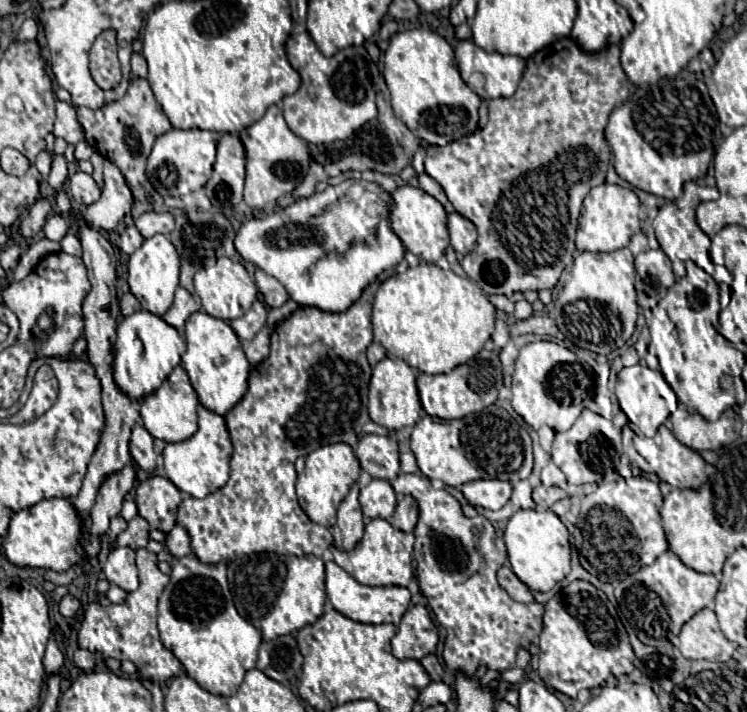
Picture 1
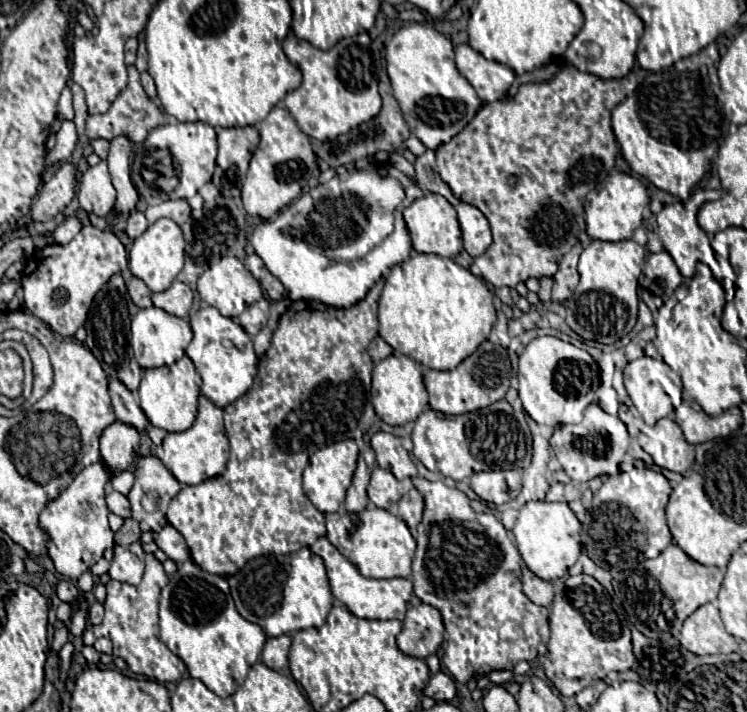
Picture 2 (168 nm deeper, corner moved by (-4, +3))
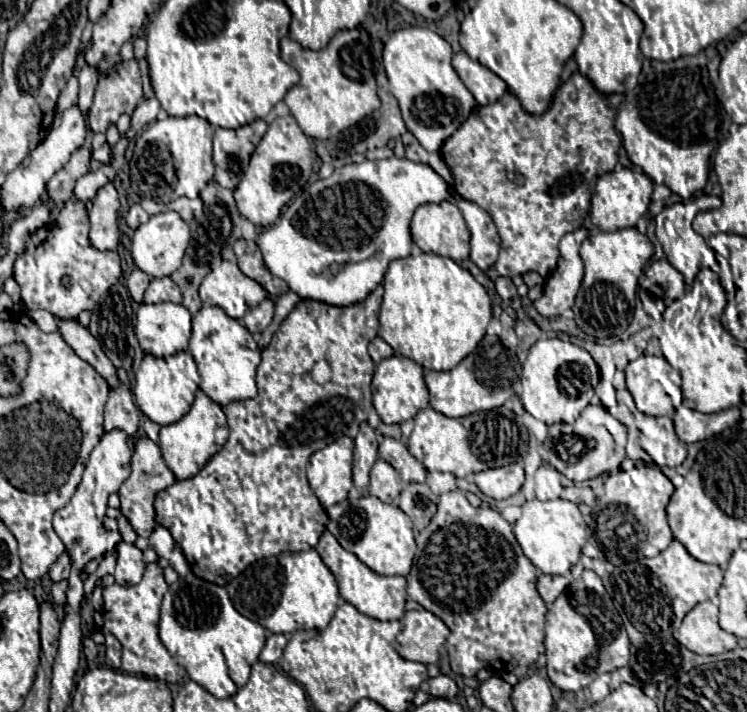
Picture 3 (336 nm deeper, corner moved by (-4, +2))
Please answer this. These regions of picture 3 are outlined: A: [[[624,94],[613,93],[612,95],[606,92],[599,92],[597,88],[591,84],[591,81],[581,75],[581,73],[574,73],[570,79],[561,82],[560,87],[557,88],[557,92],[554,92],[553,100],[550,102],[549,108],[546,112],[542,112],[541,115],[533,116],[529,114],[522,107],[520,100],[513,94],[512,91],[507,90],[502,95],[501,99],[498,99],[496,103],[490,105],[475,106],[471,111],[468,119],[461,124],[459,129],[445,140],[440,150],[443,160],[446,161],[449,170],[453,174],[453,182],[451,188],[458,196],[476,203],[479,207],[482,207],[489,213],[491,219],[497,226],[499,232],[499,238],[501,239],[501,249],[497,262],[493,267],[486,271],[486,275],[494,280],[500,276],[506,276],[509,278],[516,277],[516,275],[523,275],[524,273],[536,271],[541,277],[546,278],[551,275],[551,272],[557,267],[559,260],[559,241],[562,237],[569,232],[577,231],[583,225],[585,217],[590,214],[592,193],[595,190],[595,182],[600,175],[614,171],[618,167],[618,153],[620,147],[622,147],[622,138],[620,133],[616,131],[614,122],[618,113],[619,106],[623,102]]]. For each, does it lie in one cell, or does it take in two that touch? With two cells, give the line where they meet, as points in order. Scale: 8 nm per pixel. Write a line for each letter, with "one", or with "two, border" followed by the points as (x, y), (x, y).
A: one

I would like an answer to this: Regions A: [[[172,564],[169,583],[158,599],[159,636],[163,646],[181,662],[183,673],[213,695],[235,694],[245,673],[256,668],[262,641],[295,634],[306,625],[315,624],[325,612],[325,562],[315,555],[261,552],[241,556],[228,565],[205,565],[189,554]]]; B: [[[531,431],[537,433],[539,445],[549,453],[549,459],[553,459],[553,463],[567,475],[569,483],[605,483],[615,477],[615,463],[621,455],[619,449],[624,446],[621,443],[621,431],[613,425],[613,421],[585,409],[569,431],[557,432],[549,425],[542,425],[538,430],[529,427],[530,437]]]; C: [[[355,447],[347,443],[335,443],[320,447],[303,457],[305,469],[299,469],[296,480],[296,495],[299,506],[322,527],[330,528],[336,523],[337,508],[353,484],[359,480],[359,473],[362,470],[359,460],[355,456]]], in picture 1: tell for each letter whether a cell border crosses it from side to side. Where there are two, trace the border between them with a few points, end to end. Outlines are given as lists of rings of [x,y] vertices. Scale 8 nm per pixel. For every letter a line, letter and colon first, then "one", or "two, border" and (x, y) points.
A: two, border (227, 565), (226, 578), (234, 607), (261, 633), (262, 640)
B: two, border (565, 432), (559, 432), (554, 437), (550, 453), (551, 458)
C: one

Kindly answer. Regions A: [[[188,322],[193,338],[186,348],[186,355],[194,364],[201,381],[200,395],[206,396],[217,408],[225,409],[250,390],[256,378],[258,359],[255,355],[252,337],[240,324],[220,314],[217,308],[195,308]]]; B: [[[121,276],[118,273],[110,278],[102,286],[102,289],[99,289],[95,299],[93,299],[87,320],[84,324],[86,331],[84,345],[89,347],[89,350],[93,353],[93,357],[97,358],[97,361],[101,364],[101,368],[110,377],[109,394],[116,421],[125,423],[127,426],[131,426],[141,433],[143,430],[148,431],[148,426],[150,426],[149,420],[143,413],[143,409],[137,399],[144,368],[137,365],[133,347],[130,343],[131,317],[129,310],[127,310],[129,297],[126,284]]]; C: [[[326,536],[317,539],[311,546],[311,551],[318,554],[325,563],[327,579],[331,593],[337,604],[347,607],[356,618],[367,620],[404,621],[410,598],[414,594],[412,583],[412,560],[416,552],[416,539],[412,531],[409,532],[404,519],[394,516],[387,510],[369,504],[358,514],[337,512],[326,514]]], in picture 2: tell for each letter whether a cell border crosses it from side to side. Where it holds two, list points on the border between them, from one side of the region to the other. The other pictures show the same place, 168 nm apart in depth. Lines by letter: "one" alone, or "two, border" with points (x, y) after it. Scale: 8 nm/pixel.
A: one
B: two, border (110, 379), (117, 378), (136, 395)
C: two, border (326, 536), (328, 541), (366, 577), (410, 578)

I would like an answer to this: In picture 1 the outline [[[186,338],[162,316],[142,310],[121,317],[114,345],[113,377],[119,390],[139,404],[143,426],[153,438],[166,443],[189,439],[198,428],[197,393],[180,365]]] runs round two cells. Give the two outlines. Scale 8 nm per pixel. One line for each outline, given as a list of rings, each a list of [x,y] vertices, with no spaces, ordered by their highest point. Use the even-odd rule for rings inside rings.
[[[142,310],[121,317],[118,322],[113,360],[113,377],[117,387],[130,401],[140,404],[143,397],[163,385],[167,376],[181,363],[185,350],[185,336],[165,322],[162,316]]]
[[[179,364],[159,389],[141,399],[139,413],[143,426],[153,438],[162,439],[166,443],[177,443],[189,439],[197,431],[199,404],[200,401],[187,376],[187,371]]]

